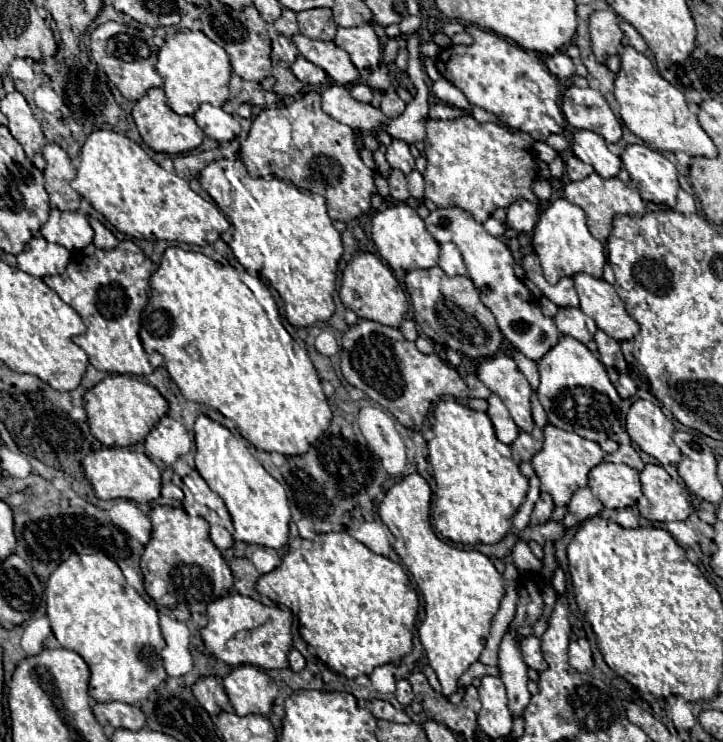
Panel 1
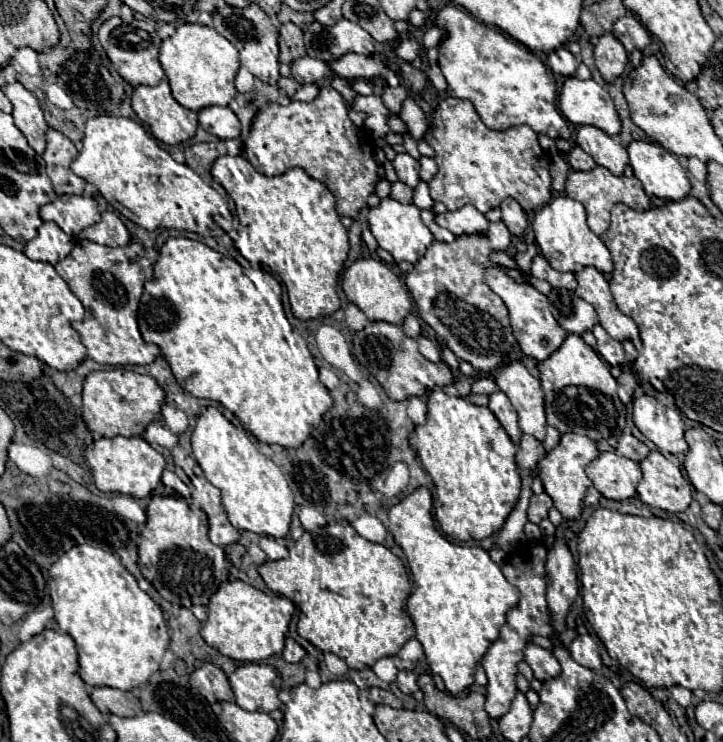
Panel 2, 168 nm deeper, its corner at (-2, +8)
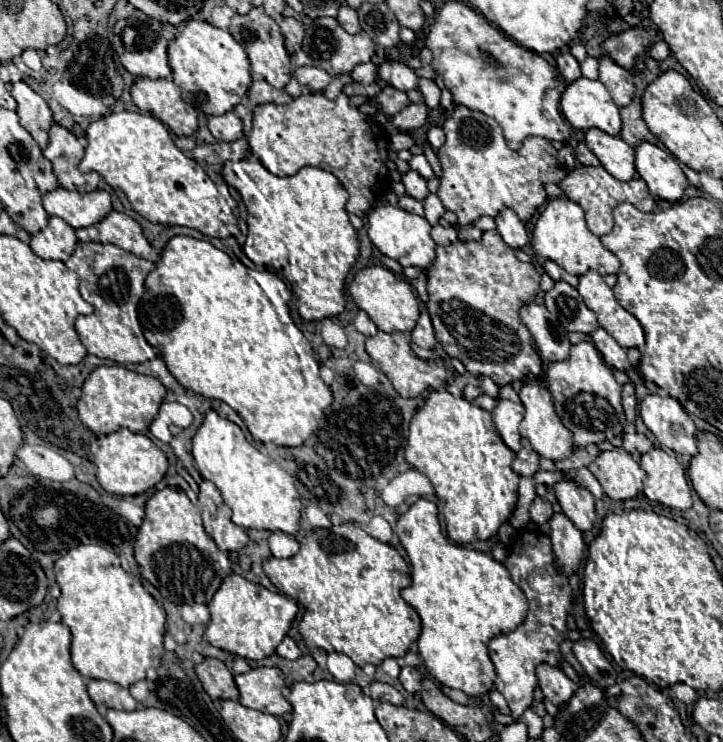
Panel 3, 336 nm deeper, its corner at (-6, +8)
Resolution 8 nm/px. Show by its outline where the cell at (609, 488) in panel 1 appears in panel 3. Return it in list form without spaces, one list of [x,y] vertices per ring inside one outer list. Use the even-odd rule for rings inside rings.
[[[624,449],[602,451],[588,469],[600,481],[604,493],[614,501],[632,499],[642,489],[644,471]]]

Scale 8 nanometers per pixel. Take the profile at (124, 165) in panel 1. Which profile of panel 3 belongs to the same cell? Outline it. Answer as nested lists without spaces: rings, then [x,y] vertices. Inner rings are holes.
[[[120,111],[120,113],[110,113],[108,117],[102,117],[86,129],[86,153],[78,165],[82,173],[96,171],[116,193],[120,193],[122,201],[126,207],[132,211],[140,213],[144,219],[152,223],[162,223],[162,225],[184,225],[198,229],[200,233],[208,237],[228,237],[230,231],[226,225],[234,221],[234,210],[237,202],[230,196],[224,198],[214,181],[204,173],[204,169],[194,161],[188,159],[172,141],[168,129],[154,117],[142,115],[142,113],[130,113],[130,111]]]

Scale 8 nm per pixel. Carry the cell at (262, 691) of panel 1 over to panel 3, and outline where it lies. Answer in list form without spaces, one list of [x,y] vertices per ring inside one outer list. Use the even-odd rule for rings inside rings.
[[[256,667],[248,673],[234,675],[240,691],[240,703],[250,709],[258,709],[270,715],[284,715],[292,711],[292,705],[284,699],[284,675],[276,667]]]

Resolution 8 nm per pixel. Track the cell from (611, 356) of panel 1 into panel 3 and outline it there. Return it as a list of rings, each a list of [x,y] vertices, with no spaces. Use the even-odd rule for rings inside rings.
[[[598,327],[598,329],[592,333],[592,341],[594,341],[596,349],[602,353],[604,361],[606,361],[610,367],[614,367],[614,369],[618,369],[618,371],[628,371],[628,369],[630,369],[630,361],[628,361],[628,357],[626,357],[626,349],[620,347],[620,345],[616,343],[616,339],[608,335],[606,329]]]

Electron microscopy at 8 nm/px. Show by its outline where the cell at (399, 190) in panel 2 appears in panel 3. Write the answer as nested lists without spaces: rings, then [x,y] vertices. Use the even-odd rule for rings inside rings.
[[[402,195],[398,199],[398,205],[410,213],[416,213],[416,215],[424,215],[424,207],[422,207],[422,201],[410,197],[410,195]]]

